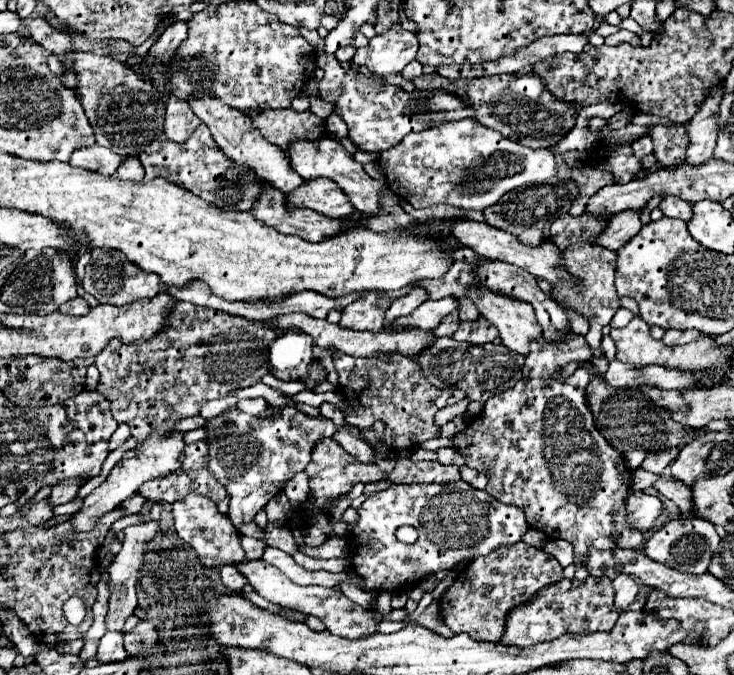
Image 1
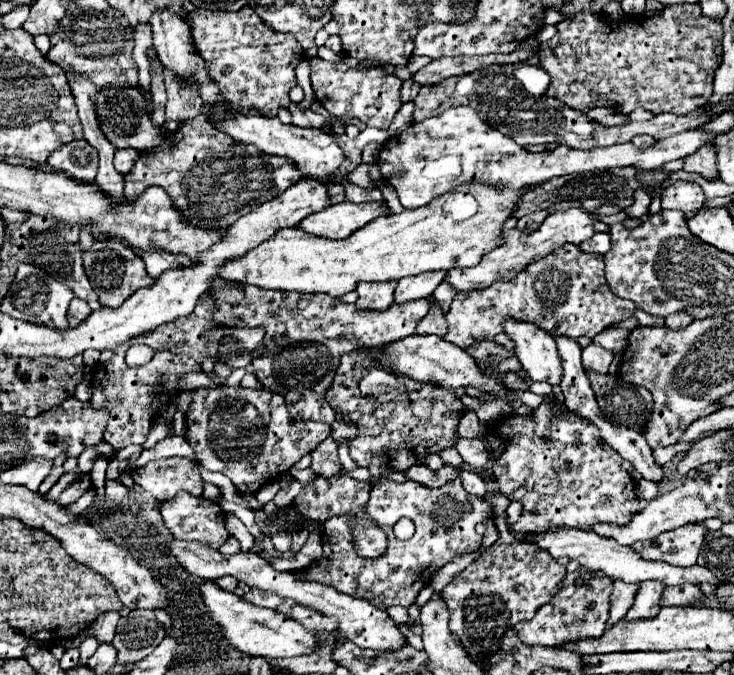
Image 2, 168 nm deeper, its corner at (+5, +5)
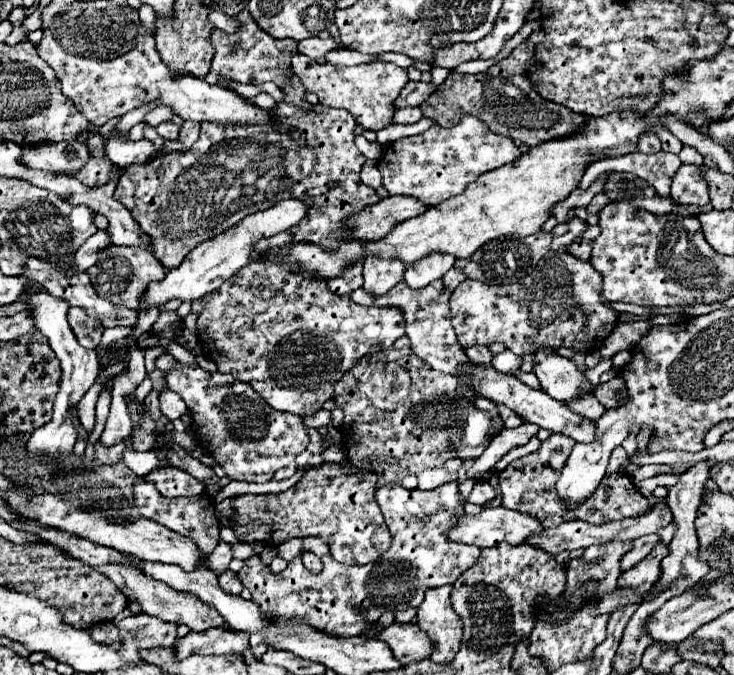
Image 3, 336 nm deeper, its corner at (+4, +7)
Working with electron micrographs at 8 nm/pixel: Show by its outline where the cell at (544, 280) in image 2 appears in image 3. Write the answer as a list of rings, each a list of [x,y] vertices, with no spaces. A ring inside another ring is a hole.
[[[550,251],[546,253],[532,275],[526,281],[528,287],[518,287],[514,285],[486,285],[480,281],[466,279],[462,281],[450,297],[450,309],[452,309],[452,325],[456,329],[458,341],[464,349],[472,345],[492,345],[496,341],[504,343],[510,351],[516,355],[528,355],[538,349],[538,345],[546,347],[570,347],[574,351],[590,351],[590,349],[600,349],[604,339],[612,333],[612,329],[618,323],[618,313],[610,309],[606,303],[600,301],[600,291],[602,291],[602,277],[600,273],[588,263],[588,261],[578,261],[566,251]]]

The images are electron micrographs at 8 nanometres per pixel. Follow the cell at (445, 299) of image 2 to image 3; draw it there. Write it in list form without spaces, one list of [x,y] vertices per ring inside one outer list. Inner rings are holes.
[[[450,269],[442,279],[444,279],[444,285],[446,285],[450,291],[454,291],[454,289],[466,279],[466,275],[464,275],[460,269]]]

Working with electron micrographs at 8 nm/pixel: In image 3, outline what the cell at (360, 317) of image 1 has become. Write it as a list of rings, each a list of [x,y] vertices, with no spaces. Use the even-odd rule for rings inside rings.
[[[366,257],[364,261],[364,289],[372,295],[384,295],[402,281],[406,265],[402,261],[382,261],[380,257]]]

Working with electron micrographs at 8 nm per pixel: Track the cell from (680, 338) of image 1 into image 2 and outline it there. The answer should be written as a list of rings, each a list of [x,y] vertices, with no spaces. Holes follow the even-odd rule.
[[[679,311],[679,313],[673,313],[673,315],[667,315],[667,317],[665,317],[665,325],[667,325],[669,329],[673,329],[673,331],[685,329],[691,321],[693,321],[693,317],[691,317],[689,313],[685,313],[685,311]]]

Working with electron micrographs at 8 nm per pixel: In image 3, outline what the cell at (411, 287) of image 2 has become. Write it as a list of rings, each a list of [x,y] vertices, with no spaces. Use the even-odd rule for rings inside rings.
[[[432,253],[430,257],[422,257],[422,261],[416,261],[414,265],[406,267],[404,281],[412,289],[422,289],[434,279],[444,277],[446,271],[452,269],[456,257],[450,257],[450,253]]]

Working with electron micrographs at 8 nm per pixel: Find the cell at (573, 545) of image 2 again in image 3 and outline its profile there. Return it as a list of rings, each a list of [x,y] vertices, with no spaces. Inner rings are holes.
[[[490,507],[482,509],[474,517],[462,515],[458,525],[450,529],[448,539],[484,549],[504,541],[510,545],[522,545],[526,543],[526,537],[536,531],[542,531],[538,519],[510,511],[506,507]]]

